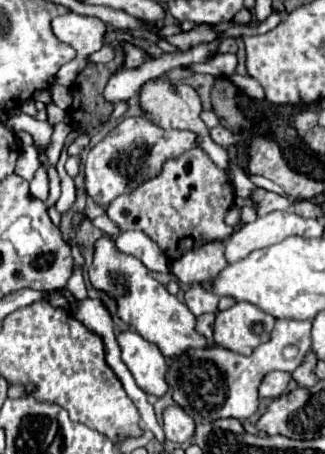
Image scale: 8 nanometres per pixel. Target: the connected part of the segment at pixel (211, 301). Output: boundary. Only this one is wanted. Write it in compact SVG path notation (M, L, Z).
M192 285L188 291L186 291L186 303L188 303L188 309L198 317L202 313L218 313L218 295L204 289L202 285Z

